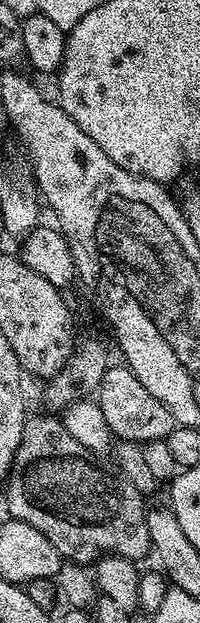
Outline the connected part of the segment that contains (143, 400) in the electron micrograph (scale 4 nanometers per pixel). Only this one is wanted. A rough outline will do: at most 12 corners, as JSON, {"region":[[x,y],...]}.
{"region":[[130,367],[104,372],[96,401],[111,435],[160,442],[174,417]]}

